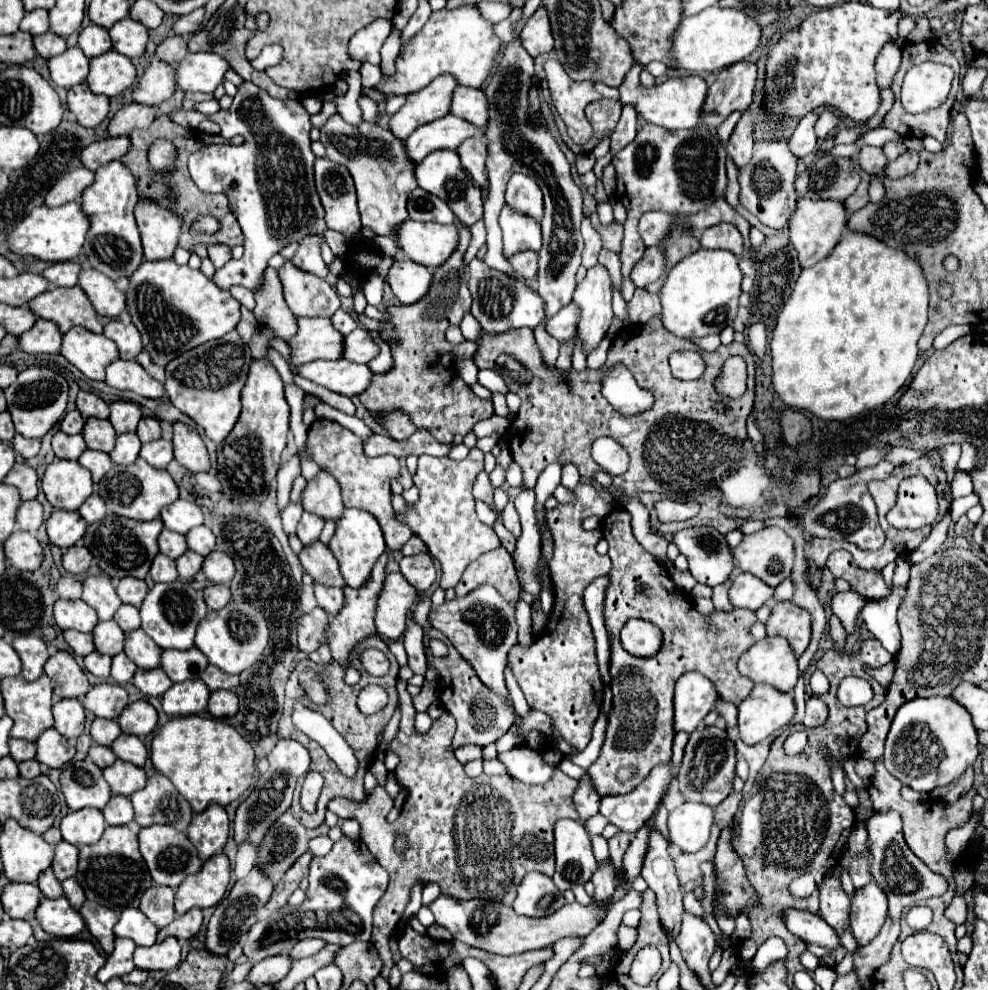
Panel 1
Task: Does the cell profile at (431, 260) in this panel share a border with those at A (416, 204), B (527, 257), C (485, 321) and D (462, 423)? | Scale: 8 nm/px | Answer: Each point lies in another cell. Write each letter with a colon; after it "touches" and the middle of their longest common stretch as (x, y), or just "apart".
A: touches (430, 221)
B: apart
C: apart
D: touches (453, 249)

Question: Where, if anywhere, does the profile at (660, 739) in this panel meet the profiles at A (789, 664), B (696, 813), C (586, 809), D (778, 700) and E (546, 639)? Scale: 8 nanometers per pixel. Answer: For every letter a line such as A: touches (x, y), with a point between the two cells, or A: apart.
A: touches (737, 667)
B: apart
C: touches (593, 785)
D: touches (746, 694)
E: touches (610, 563)

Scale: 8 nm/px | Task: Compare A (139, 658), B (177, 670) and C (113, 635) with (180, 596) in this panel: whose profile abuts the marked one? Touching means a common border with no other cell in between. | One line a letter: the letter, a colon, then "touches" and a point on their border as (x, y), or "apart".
A: touches (150, 638)
B: touches (178, 649)
C: apart

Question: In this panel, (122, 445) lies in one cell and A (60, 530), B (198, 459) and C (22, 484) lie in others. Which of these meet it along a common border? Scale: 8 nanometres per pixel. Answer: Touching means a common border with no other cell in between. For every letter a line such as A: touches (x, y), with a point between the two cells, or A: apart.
A: apart
B: apart
C: apart

